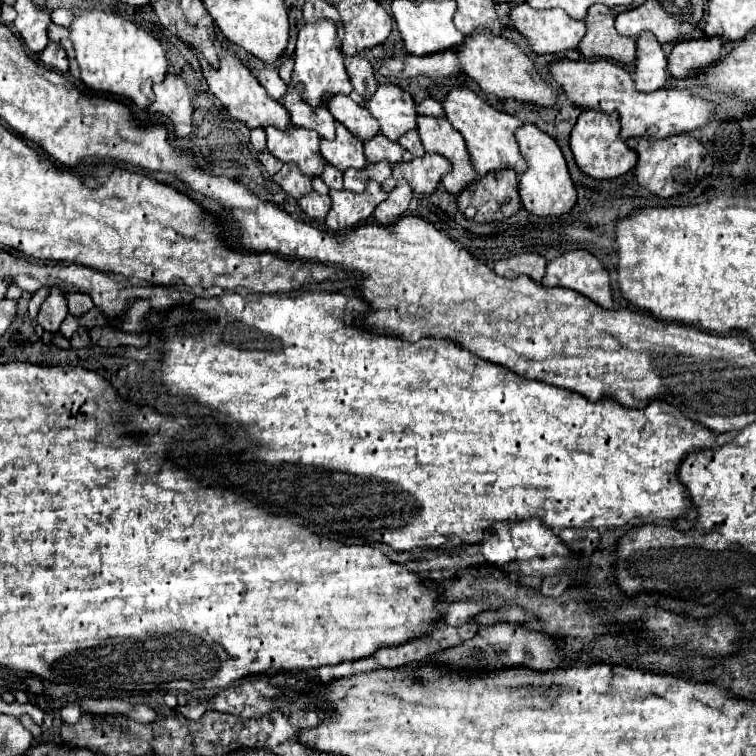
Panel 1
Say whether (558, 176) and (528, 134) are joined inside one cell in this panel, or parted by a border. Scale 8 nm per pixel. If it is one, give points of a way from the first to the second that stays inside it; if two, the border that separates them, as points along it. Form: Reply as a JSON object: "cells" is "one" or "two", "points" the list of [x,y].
{"cells":"one","points":[[549,146]]}

